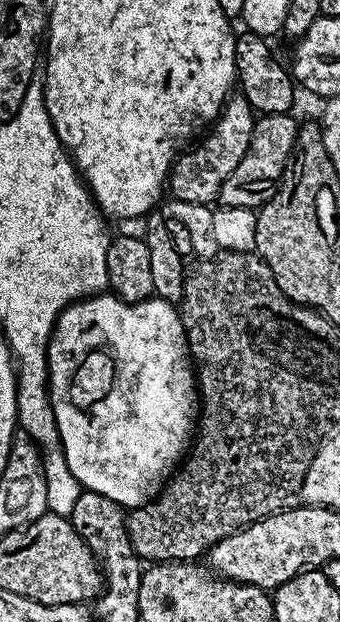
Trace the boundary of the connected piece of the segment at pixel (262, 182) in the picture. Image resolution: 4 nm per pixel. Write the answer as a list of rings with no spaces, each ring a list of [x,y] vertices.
[[[263,113],[255,120],[255,128],[249,137],[249,149],[245,149],[245,157],[237,164],[237,169],[225,177],[225,185],[221,185],[219,207],[250,207],[258,209],[277,193],[279,182],[287,171],[291,161],[291,151],[295,148],[299,123],[294,114],[277,115]]]

